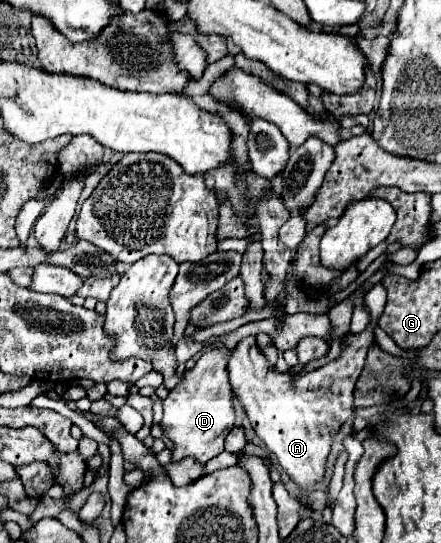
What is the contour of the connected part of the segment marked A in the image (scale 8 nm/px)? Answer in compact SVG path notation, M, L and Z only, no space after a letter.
M377 284L373 290L369 290L365 294L365 304L369 308L371 326L361 334L347 334L347 346L343 346L341 356L307 374L295 376L277 372L275 366L271 366L261 354L255 336L239 340L239 344L231 352L227 372L233 394L243 404L243 410L247 412L247 418L261 442L271 454L275 454L281 468L291 476L291 480L301 488L303 494L307 494L307 488L323 478L331 440L339 432L341 424L349 416L353 416L355 382L363 370L367 350L373 344L373 328L377 326L377 318L385 308L385 300L387 292L383 284Z

